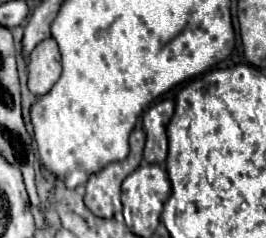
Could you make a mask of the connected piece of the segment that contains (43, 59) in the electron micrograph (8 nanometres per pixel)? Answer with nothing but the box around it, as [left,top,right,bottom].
[27,37,61,95]

